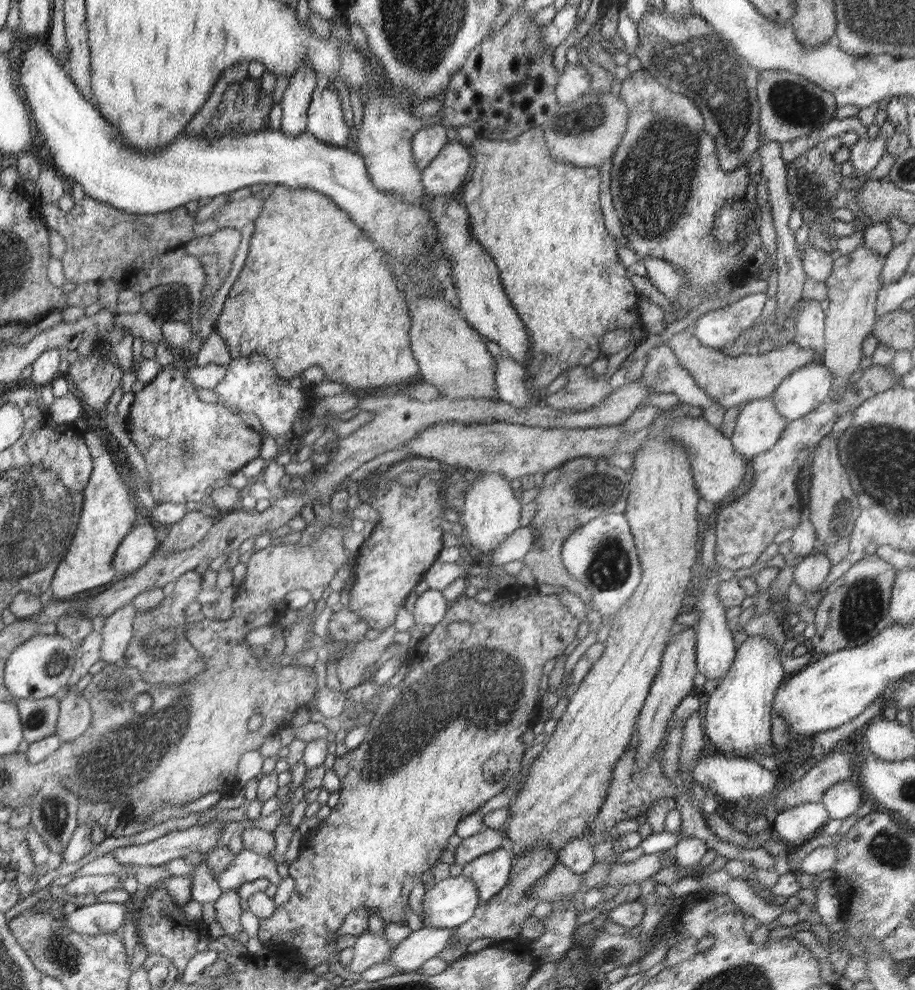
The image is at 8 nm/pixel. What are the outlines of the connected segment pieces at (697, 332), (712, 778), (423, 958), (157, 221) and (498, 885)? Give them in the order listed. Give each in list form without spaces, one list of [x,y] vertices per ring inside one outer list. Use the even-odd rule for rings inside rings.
[[[766,292],[751,294],[721,309],[708,311],[697,318],[693,334],[702,346],[720,351],[757,323],[767,299]]]
[[[716,752],[711,758],[701,755],[688,774],[693,784],[699,782],[706,791],[713,790],[720,798],[735,800],[738,803],[774,794],[781,786],[774,772],[755,762],[754,758],[728,756],[720,752]]]
[[[422,927],[392,949],[389,963],[402,973],[421,971],[422,964],[451,946],[454,929]]]
[[[251,195],[249,198],[239,201],[227,201],[217,213],[214,213],[209,217],[209,220],[215,220],[220,229],[223,228],[235,228],[241,232],[241,243],[239,244],[238,252],[232,261],[232,268],[230,268],[230,274],[224,281],[224,284],[216,291],[214,298],[212,298],[212,304],[208,308],[208,314],[206,316],[200,315],[200,309],[203,307],[203,288],[206,288],[206,276],[205,269],[202,267],[202,263],[199,258],[193,257],[188,254],[186,246],[194,236],[194,225],[198,223],[197,214],[192,215],[184,206],[166,211],[165,213],[156,214],[132,214],[117,207],[110,206],[105,202],[98,202],[91,196],[84,196],[79,203],[75,203],[70,212],[62,211],[54,204],[46,202],[39,205],[40,212],[44,214],[44,222],[52,230],[56,230],[64,237],[66,242],[66,250],[64,252],[61,261],[63,262],[63,270],[65,282],[78,285],[87,281],[92,281],[98,284],[102,284],[106,281],[116,283],[117,289],[130,289],[134,292],[146,292],[156,286],[164,284],[178,284],[188,291],[190,306],[189,317],[187,325],[191,327],[193,335],[199,334],[204,339],[211,333],[217,330],[217,320],[224,303],[231,291],[232,287],[239,278],[240,271],[244,268],[246,259],[249,253],[249,240],[252,233],[255,232],[255,220],[259,217],[259,214],[263,210],[263,200],[259,195]]]
[[[508,848],[496,849],[463,864],[462,875],[476,883],[482,902],[486,902],[508,885],[514,859]]]

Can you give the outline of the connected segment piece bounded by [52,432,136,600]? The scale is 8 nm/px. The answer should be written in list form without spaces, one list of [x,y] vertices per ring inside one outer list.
[[[94,432],[83,433],[83,437],[88,438],[87,446],[92,446],[92,454],[96,454],[96,474],[91,474],[92,486],[88,486],[88,502],[83,504],[84,522],[79,522],[75,540],[55,571],[55,580],[52,581],[53,600],[65,599],[72,594],[80,594],[117,580],[119,572],[115,568],[115,554],[124,538],[131,533],[136,520],[130,490],[122,482],[112,454]]]

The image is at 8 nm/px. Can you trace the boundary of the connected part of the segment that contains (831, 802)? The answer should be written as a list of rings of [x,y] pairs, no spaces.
[[[854,780],[840,781],[833,784],[824,795],[822,804],[833,818],[840,817],[845,820],[848,816],[856,814],[865,800],[865,795]]]

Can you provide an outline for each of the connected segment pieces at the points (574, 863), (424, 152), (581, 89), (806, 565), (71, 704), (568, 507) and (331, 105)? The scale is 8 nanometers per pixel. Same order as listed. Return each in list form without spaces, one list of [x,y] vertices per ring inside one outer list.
[[[580,835],[580,838],[572,838],[557,851],[557,860],[574,874],[582,874],[595,864],[595,852],[589,840]]]
[[[433,124],[421,128],[412,138],[412,152],[416,166],[420,169],[426,168],[431,164],[448,144],[448,128],[443,124]]]
[[[566,63],[558,78],[555,95],[561,107],[576,102],[584,93],[590,92],[590,76],[582,66]]]
[[[818,549],[795,566],[793,581],[808,594],[820,588],[832,569],[832,562],[824,551]]]
[[[74,684],[69,685],[68,692],[59,700],[59,707],[55,734],[61,738],[62,742],[67,743],[82,735],[89,727],[93,712],[90,703]]]
[[[576,457],[561,467],[538,476],[540,493],[536,496],[536,515],[532,520],[534,545],[523,559],[523,565],[532,570],[537,584],[559,586],[580,598],[590,598],[588,589],[567,571],[563,559],[563,543],[582,526],[604,514],[623,514],[630,494],[631,476],[624,470],[610,464],[604,457]]]
[[[317,87],[312,93],[306,131],[320,142],[334,147],[346,147],[348,144],[348,126],[342,101],[333,88]]]

